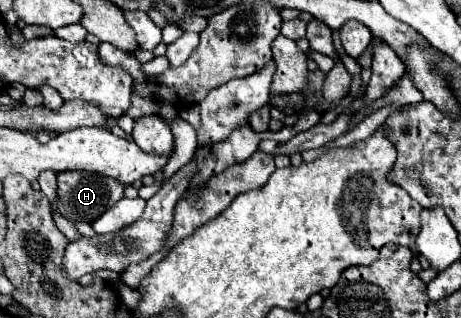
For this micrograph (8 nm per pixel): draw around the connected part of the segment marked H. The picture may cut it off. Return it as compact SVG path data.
M64 171L58 173L58 211L70 219L70 221L94 221L100 217L100 213L108 211L112 205L116 205L124 197L126 185L120 181L114 181L112 177L98 175L98 173L72 173Z

